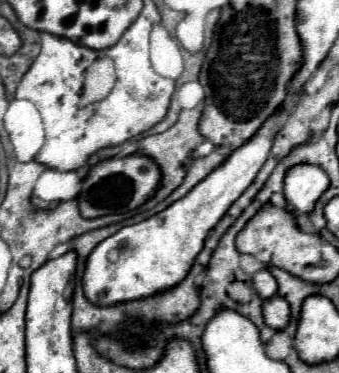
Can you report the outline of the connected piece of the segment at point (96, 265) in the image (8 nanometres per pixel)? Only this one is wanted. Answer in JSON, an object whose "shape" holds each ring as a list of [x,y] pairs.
{"shape":[[[283,112],[269,116],[269,120],[261,124],[261,132],[255,132],[249,144],[235,148],[225,164],[219,164],[213,172],[209,172],[209,176],[193,186],[183,198],[167,206],[163,212],[143,222],[123,226],[119,232],[105,238],[87,258],[83,290],[89,302],[95,306],[111,306],[125,300],[153,296],[179,284],[187,276],[195,256],[201,252],[207,232],[243,194],[243,190],[253,182],[259,168],[269,158],[273,138],[279,132],[281,114]]]}

